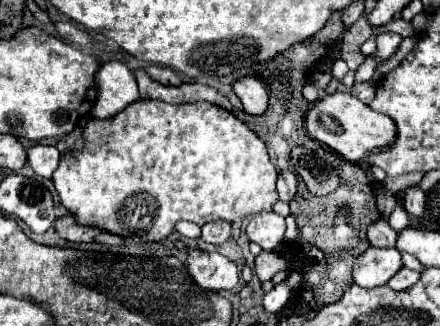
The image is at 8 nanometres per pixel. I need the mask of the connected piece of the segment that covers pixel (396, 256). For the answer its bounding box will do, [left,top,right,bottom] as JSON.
[353,247,401,287]

